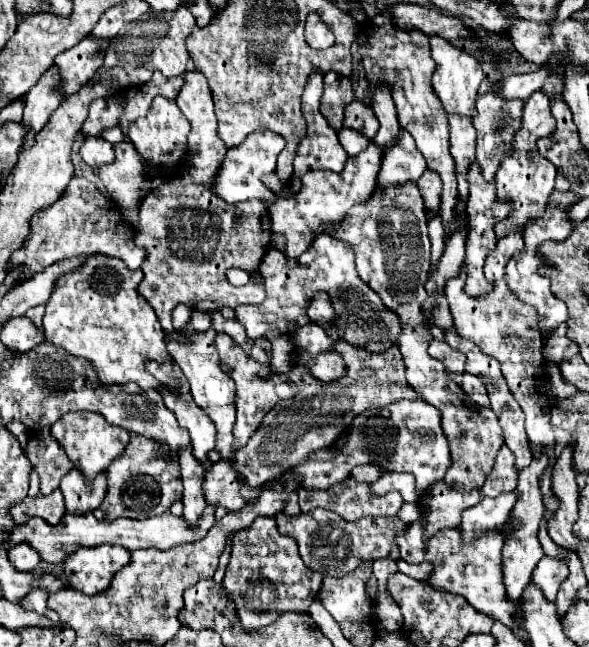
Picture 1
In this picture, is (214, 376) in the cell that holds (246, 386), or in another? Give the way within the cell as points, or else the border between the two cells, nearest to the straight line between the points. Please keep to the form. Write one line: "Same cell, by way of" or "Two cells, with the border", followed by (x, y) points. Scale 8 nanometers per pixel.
Two cells, with the border (216, 337), (214, 345), (216, 345), (220, 358), (220, 367), (226, 373), (229, 373), (236, 386), (235, 424)

